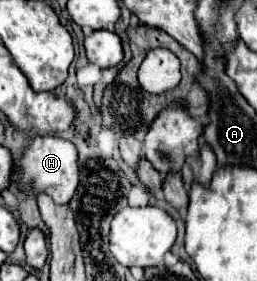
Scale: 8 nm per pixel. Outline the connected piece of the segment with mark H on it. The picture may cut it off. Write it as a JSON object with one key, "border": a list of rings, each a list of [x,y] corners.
{"border":[[[55,135],[35,137],[33,143],[23,151],[21,169],[23,169],[23,173],[19,177],[19,187],[31,195],[35,195],[39,191],[49,193],[55,203],[69,203],[69,199],[73,197],[73,193],[79,185],[77,147],[71,141],[55,137]]]}

